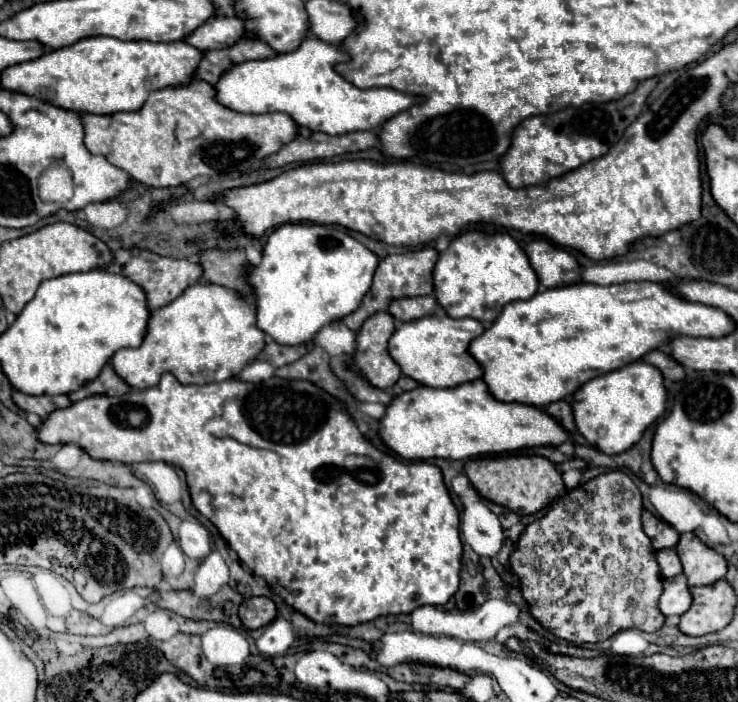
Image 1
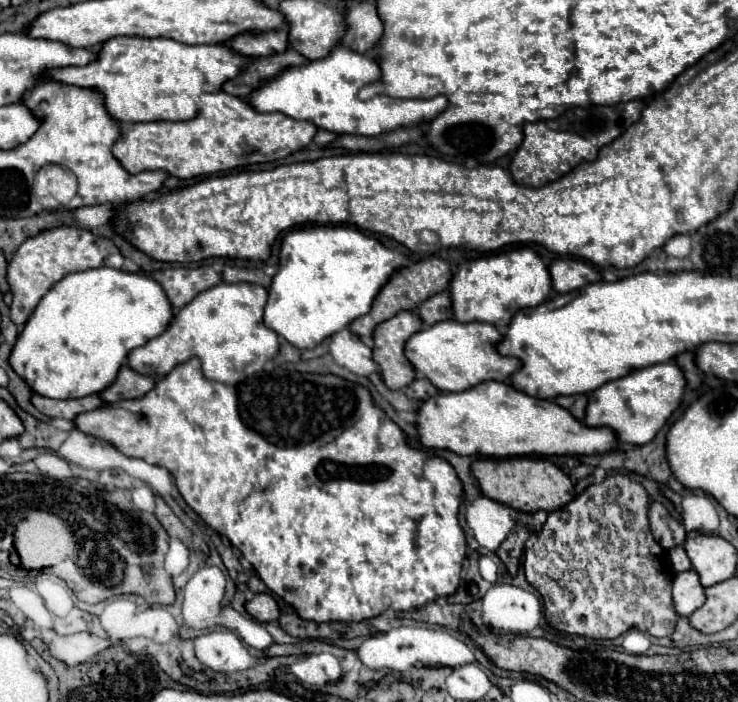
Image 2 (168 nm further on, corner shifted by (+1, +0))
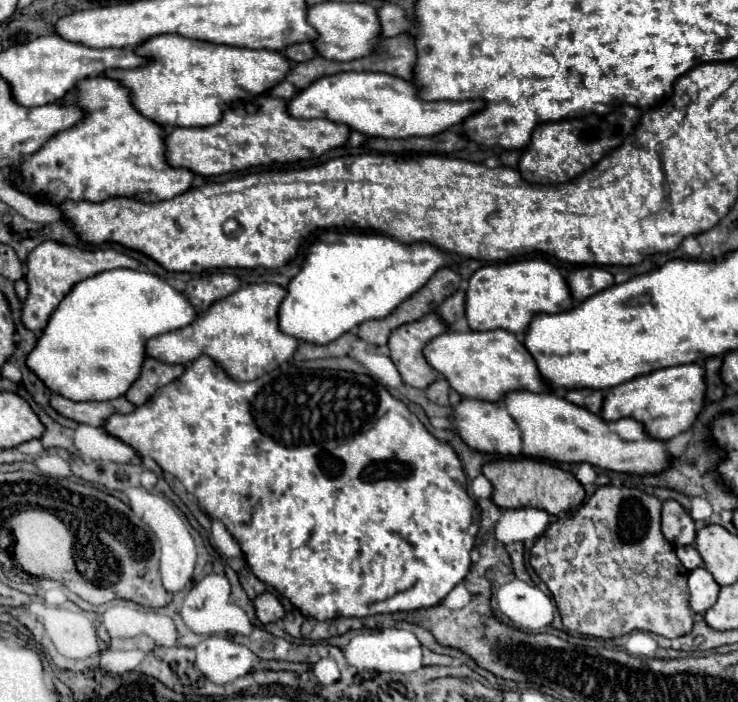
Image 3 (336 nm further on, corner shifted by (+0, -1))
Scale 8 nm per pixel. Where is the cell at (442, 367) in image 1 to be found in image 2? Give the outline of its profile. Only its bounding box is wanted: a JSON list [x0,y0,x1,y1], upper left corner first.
[405,320,521,392]

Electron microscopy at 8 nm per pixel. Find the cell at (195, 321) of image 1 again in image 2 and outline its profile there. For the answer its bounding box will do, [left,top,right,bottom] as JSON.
[127,282,279,384]

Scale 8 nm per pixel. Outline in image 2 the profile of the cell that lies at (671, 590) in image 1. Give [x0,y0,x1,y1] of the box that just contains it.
[673,570,705,616]

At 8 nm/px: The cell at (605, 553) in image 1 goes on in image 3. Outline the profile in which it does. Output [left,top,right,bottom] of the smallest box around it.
[530,485,694,639]

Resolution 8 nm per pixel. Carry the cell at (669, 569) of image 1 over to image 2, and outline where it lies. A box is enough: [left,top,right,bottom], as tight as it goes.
[669,546,691,572]

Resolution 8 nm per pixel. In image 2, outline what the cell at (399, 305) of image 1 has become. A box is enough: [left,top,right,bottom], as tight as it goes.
[415,290,453,326]

